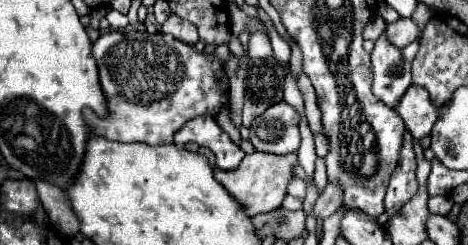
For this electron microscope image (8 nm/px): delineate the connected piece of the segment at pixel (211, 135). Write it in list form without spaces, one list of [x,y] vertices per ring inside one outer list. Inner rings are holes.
[[[196,116],[188,120],[180,130],[176,130],[174,144],[184,146],[186,142],[196,142],[200,146],[210,148],[216,156],[218,168],[222,170],[236,168],[244,158],[244,152],[240,150],[240,146],[236,146],[228,138],[228,134],[216,124],[216,120],[210,116]]]

